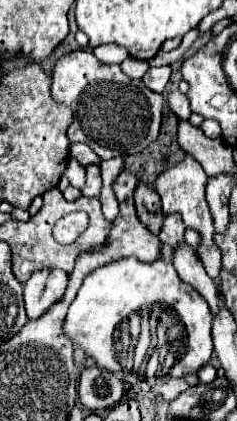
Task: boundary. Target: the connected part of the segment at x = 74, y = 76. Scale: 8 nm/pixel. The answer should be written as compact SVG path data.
M74 51L56 63L52 73L52 97L68 105L74 113L68 139L86 143L102 159L140 153L158 137L164 95L150 91L140 79L124 75L120 65L98 61L92 51Z

